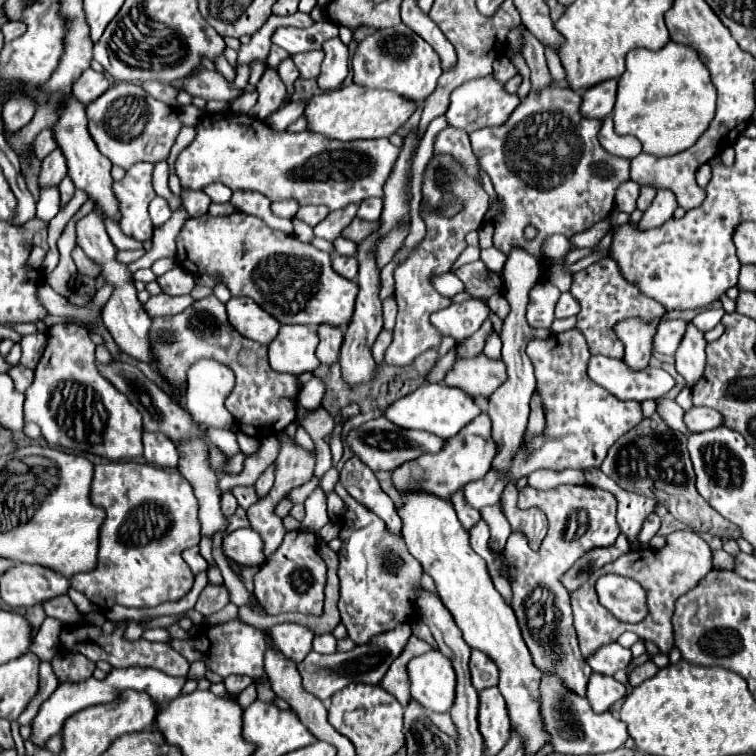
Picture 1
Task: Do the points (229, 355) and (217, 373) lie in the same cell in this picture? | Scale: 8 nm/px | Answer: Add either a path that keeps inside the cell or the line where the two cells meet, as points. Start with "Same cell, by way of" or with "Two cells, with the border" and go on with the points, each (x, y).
Two cells, with the border (186, 389), (188, 386), (186, 375), (195, 362), (209, 359), (228, 366), (235, 375), (235, 387), (224, 403), (225, 408), (229, 411)

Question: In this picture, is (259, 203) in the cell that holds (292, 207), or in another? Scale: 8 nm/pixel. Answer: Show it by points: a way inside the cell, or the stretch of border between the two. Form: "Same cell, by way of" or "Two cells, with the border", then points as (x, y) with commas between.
Two cells, with the border (272, 203), (270, 205), (270, 208), (273, 214), (275, 214), (275, 216), (292, 219)

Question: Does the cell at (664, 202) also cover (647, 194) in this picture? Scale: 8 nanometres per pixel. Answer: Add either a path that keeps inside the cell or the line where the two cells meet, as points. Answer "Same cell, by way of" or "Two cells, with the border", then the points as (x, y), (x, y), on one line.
Two cells, with the border (644, 213), (645, 210), (647, 210), (647, 208), (653, 203), (653, 200), (657, 195), (658, 189)

